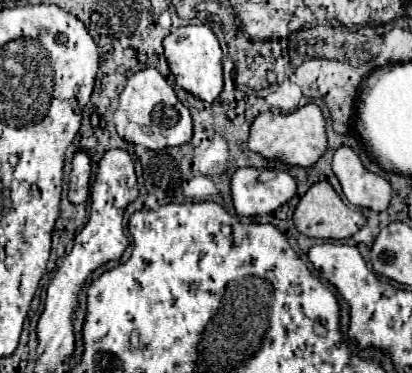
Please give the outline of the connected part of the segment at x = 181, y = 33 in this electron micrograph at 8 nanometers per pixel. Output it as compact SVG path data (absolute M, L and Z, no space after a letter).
M190 24L190 26L178 28L164 38L162 46L164 46L164 56L168 60L170 72L174 74L176 84L180 88L198 96L204 102L212 102L218 98L218 94L222 92L224 86L223 53L216 34L212 32L212 28L208 24Z

